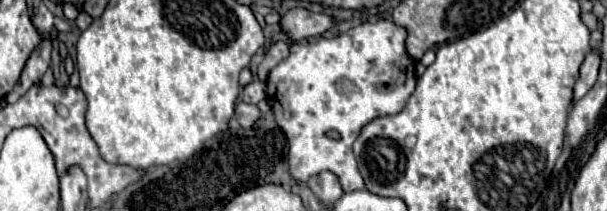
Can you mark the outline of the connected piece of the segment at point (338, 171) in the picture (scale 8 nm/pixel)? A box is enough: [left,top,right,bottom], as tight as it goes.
[267,20,415,192]

